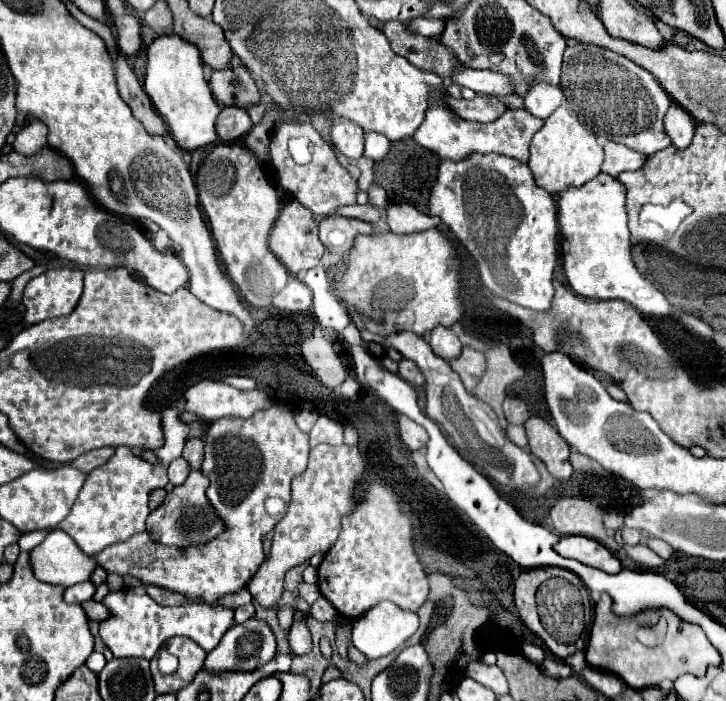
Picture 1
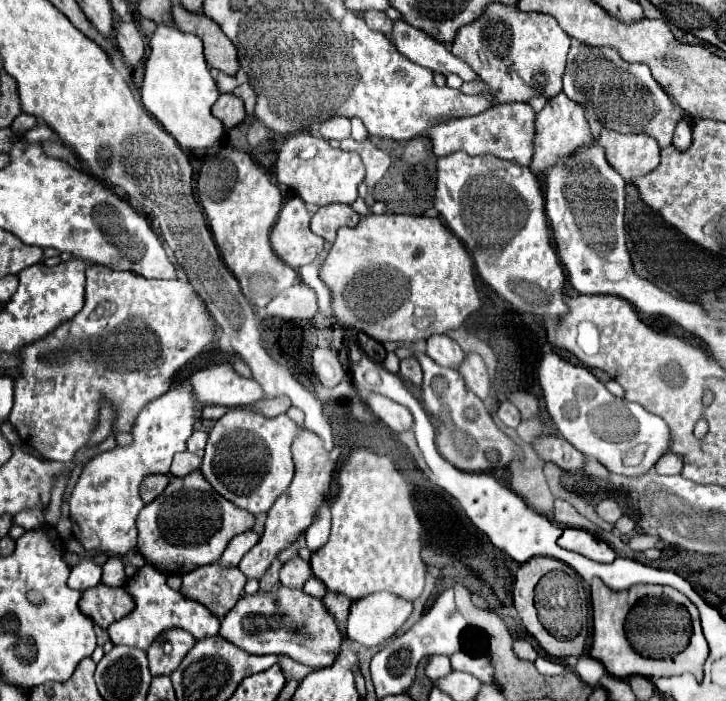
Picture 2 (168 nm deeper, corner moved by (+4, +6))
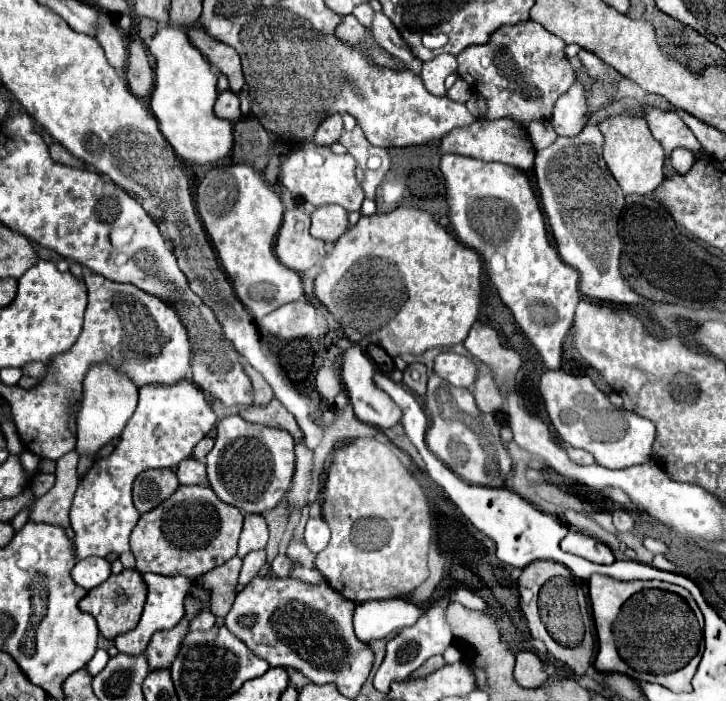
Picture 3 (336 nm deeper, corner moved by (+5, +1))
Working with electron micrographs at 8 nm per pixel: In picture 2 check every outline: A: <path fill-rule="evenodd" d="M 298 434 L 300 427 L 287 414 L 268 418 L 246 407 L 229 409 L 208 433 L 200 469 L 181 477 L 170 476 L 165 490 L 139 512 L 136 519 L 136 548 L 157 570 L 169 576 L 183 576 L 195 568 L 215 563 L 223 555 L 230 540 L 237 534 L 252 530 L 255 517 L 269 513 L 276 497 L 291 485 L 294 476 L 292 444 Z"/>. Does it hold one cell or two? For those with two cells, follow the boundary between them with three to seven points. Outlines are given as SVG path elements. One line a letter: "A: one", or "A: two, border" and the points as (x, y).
A: two, border (200, 469), (204, 479), (218, 493), (233, 504), (248, 511), (254, 517)

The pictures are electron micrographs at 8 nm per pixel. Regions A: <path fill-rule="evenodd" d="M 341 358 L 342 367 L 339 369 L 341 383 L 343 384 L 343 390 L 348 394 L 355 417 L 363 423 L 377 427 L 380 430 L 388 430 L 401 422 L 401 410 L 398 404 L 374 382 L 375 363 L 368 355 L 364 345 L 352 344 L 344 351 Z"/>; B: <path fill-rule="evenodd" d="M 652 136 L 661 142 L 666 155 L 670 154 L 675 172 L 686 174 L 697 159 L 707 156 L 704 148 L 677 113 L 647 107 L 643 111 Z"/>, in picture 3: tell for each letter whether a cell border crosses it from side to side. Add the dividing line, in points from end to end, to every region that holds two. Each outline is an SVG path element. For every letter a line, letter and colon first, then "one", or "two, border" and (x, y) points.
A: one
B: two, border (670, 154), (675, 148), (683, 147), (697, 158)

